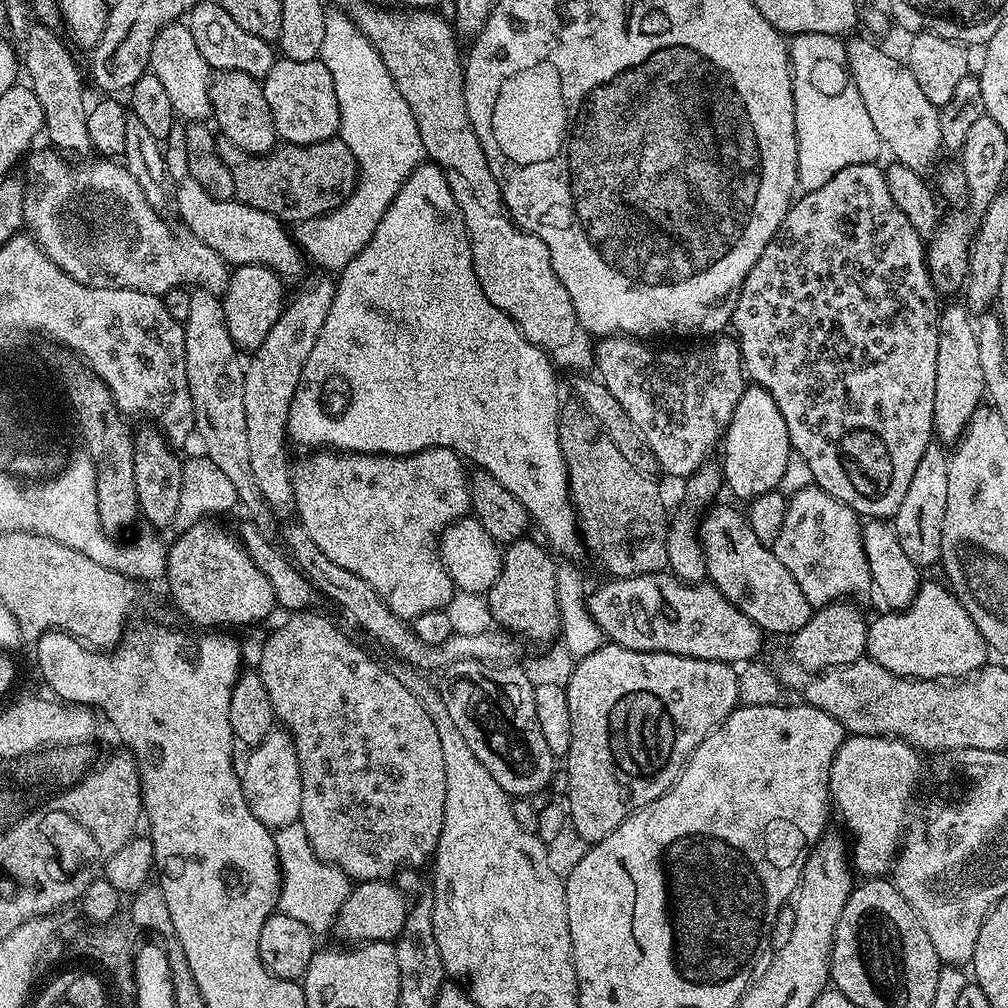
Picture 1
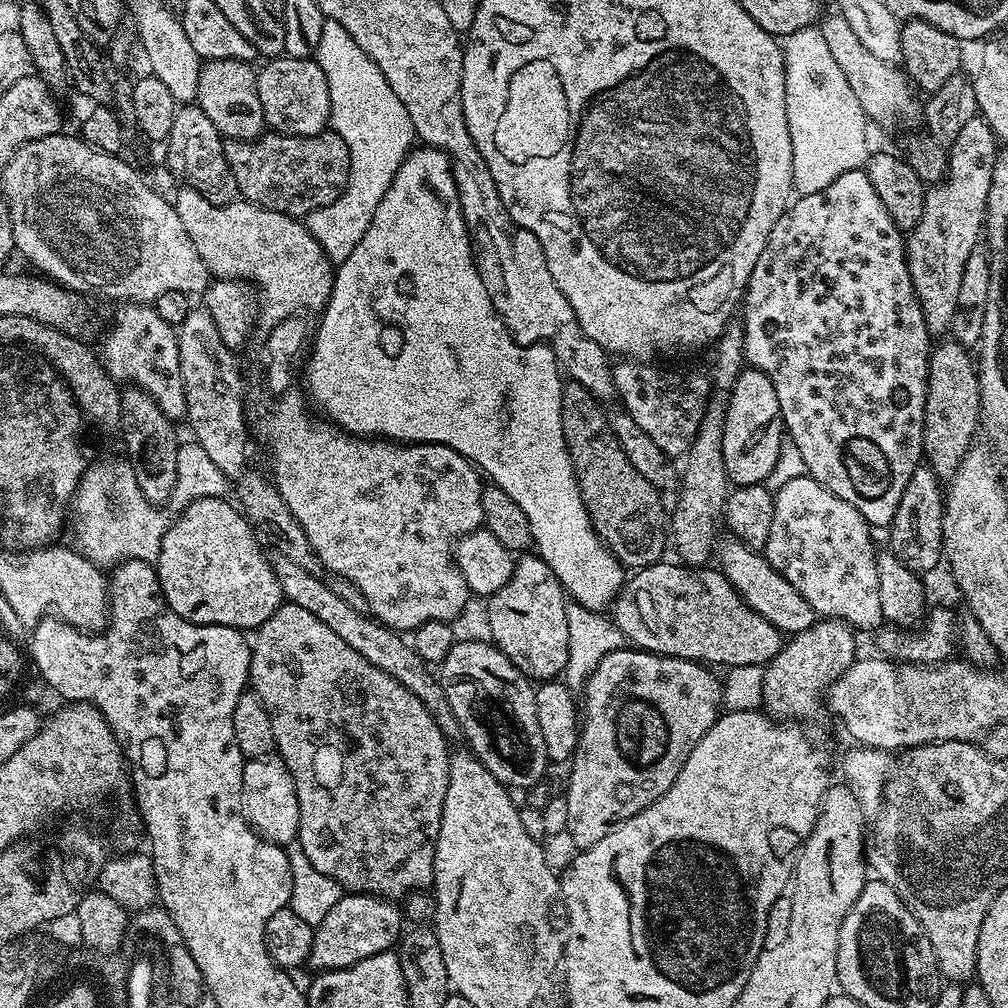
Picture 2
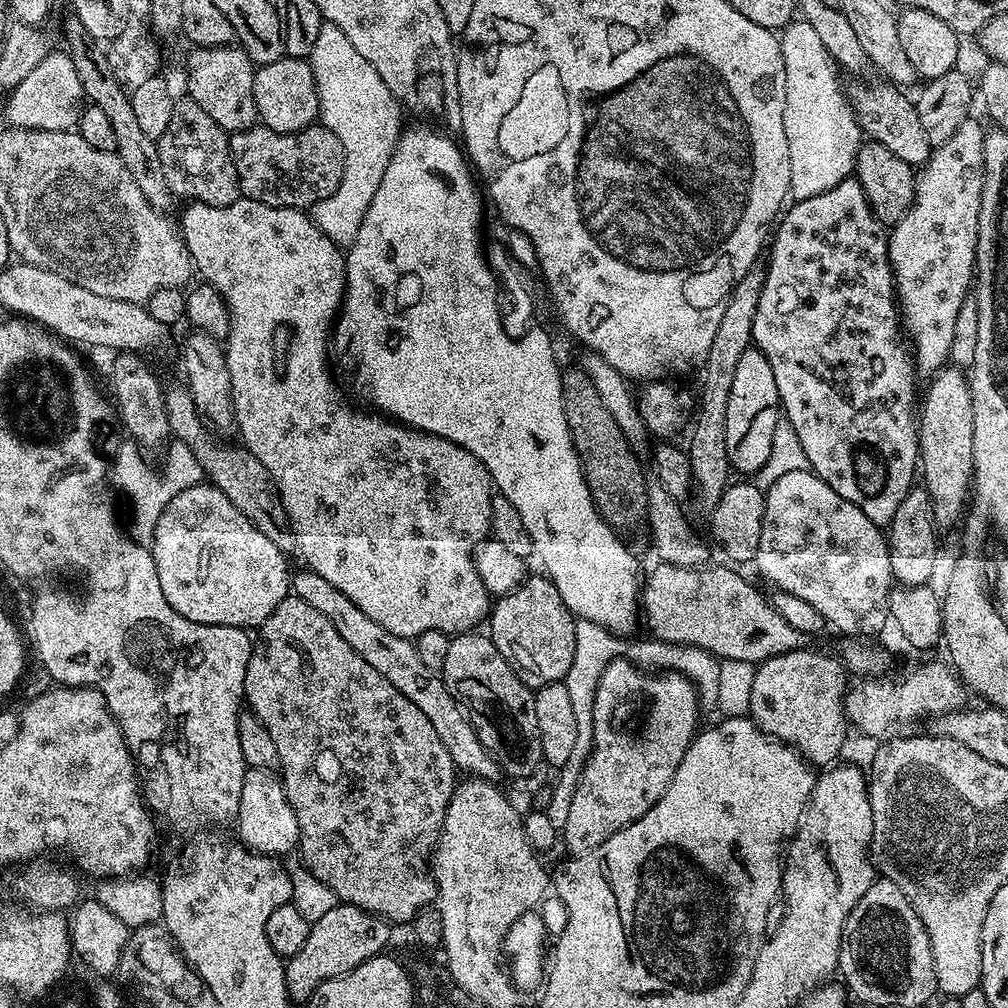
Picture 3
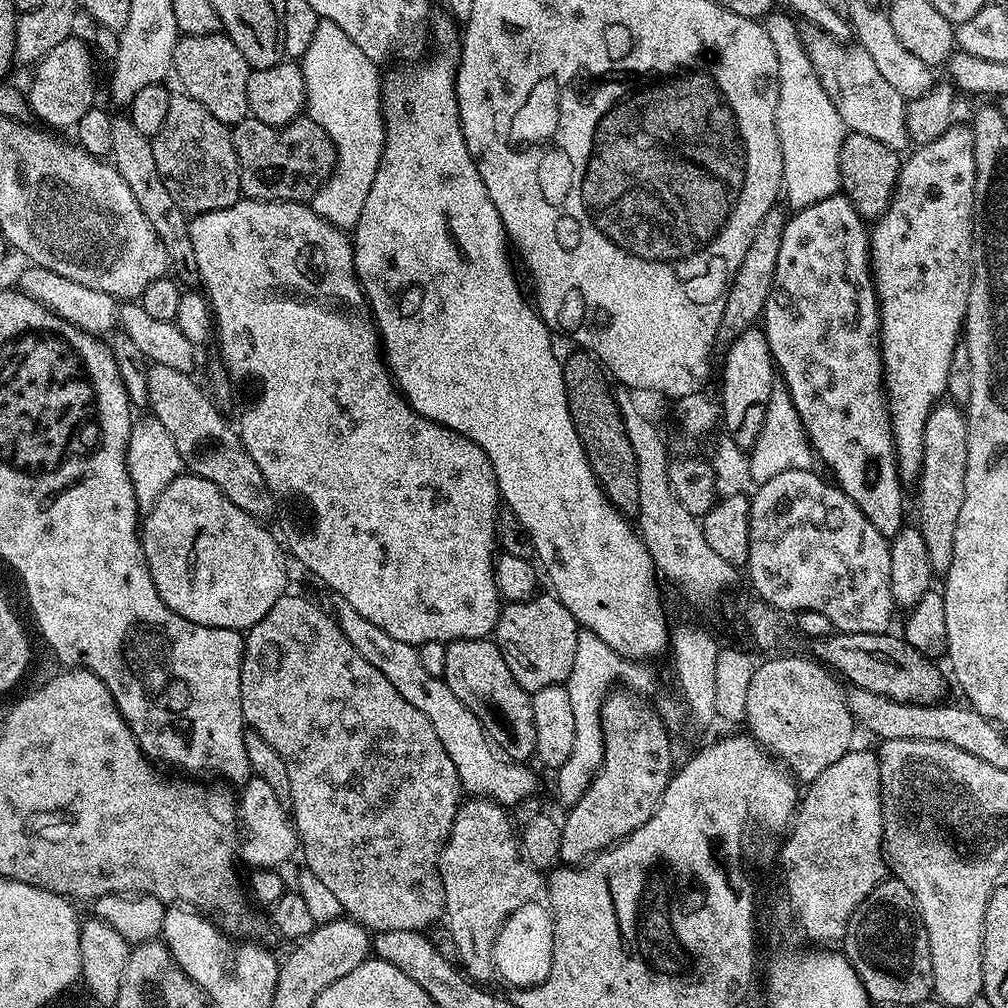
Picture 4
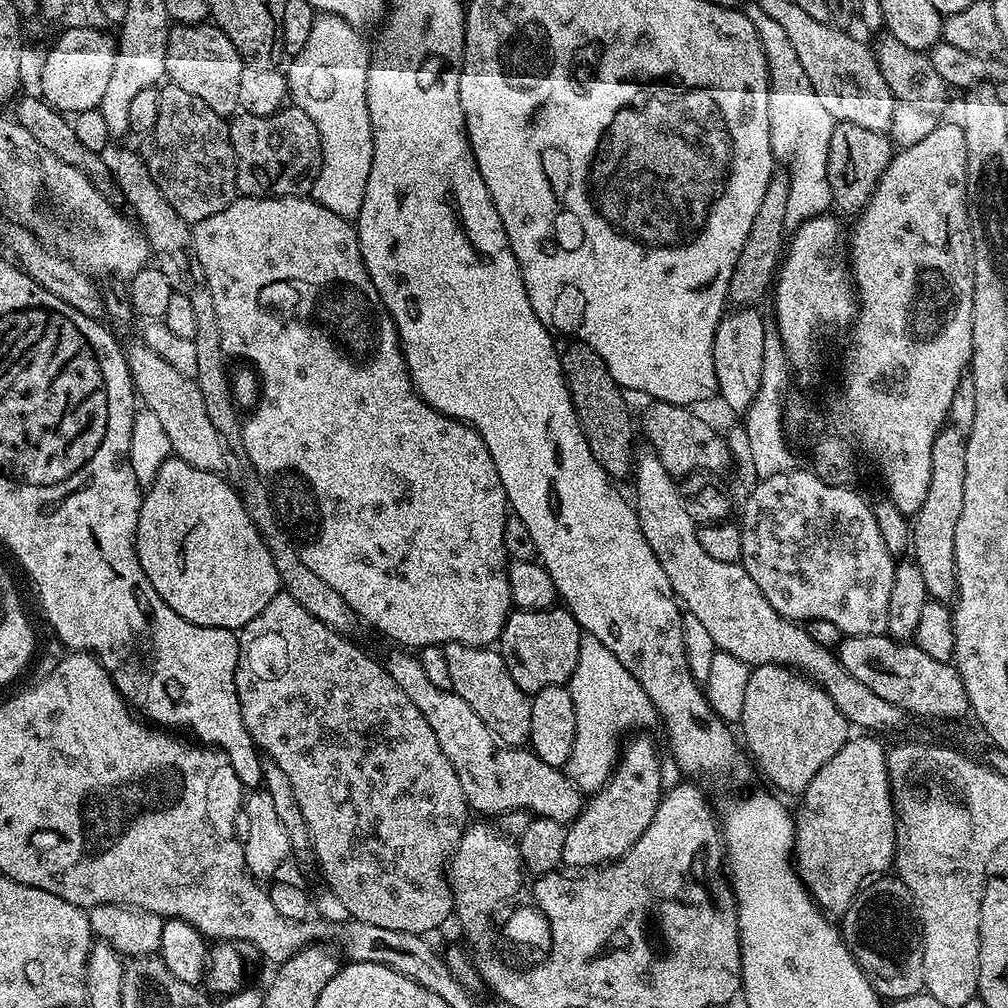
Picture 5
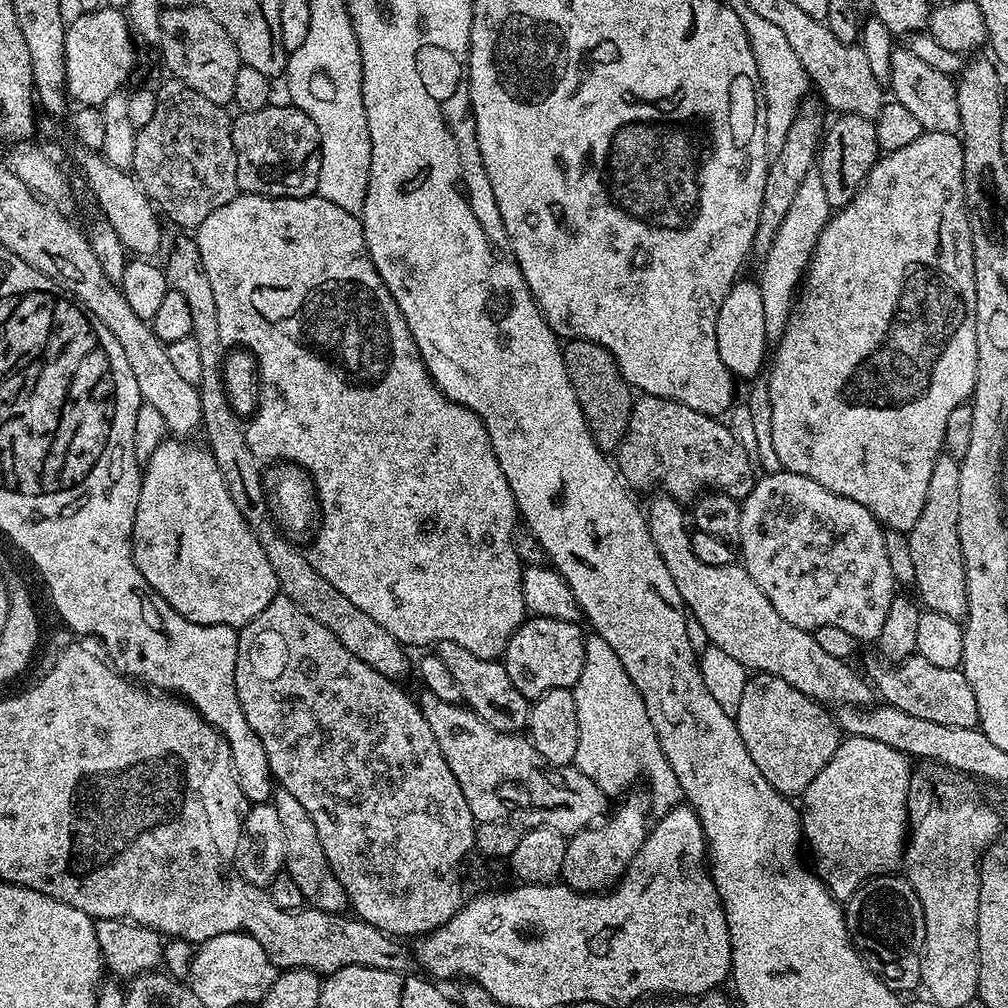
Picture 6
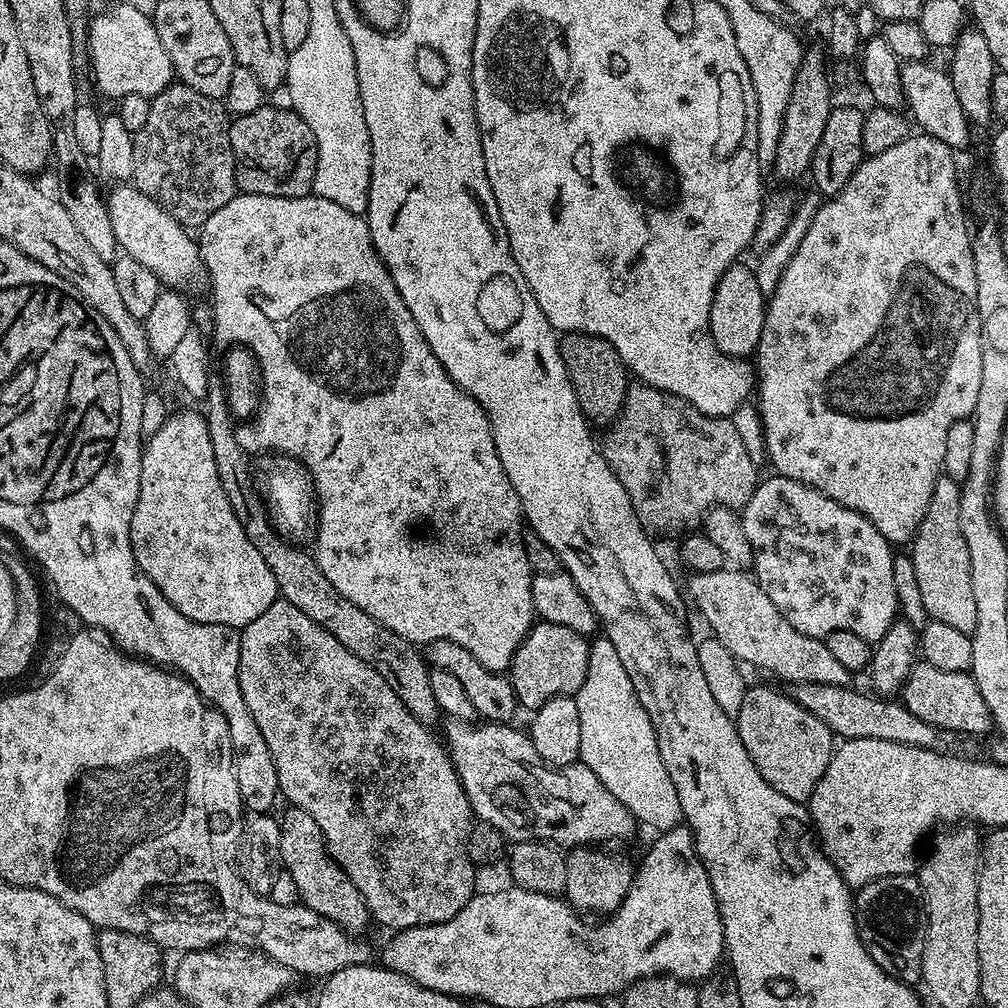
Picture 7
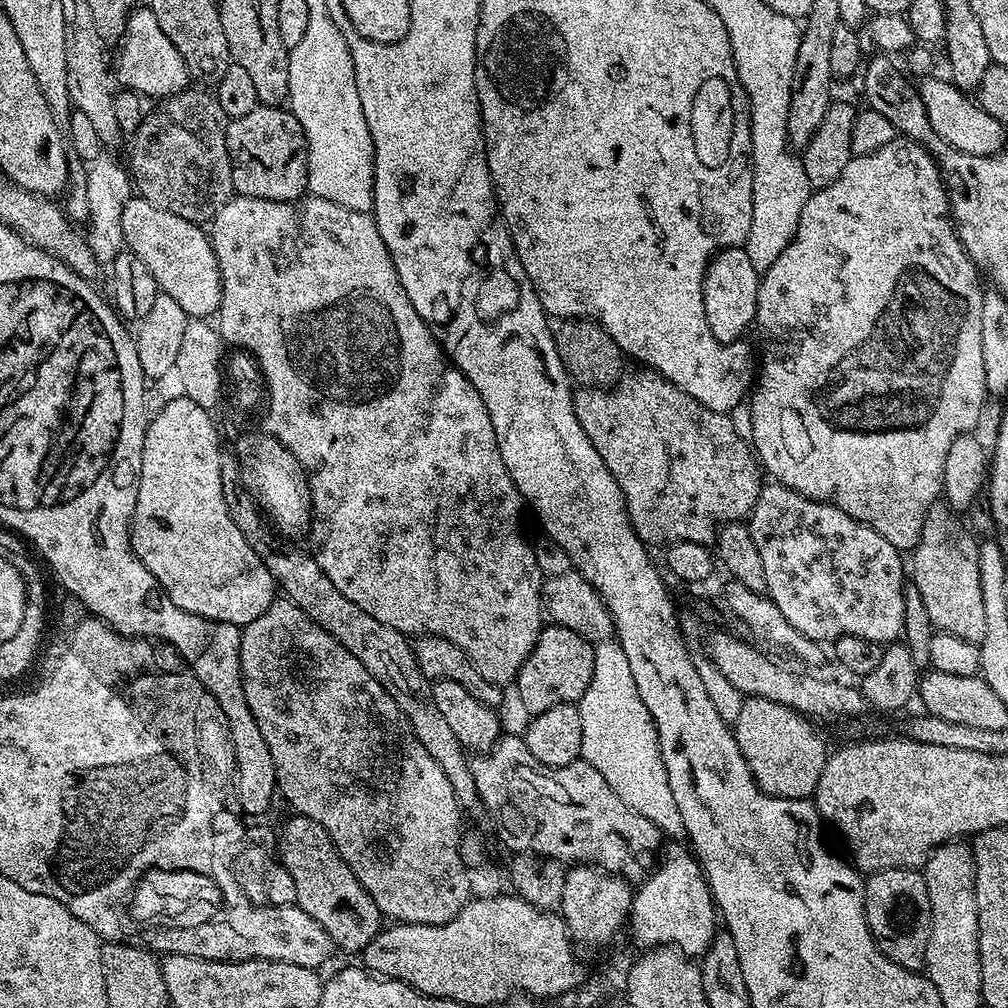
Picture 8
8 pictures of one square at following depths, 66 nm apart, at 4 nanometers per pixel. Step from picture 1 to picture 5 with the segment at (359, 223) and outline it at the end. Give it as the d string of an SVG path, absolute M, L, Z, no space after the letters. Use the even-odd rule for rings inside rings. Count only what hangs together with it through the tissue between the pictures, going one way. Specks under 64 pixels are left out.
M330 12L319 13L314 18L314 27L310 29L306 46L302 46L302 50L291 57L289 64L292 65L286 68L291 103L310 114L310 122L318 126L318 134L322 138L322 170L312 187L311 199L350 221L355 221L362 210L362 198L366 198L366 182L370 182L370 162L374 158L372 123L366 102L370 44L360 36L363 36L361 29L350 26L346 18L338 18L338 14Z

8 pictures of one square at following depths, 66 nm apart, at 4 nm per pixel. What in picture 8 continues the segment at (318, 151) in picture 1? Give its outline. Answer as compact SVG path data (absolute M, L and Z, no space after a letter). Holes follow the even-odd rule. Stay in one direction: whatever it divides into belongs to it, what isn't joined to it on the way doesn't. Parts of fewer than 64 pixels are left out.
M257 106L250 114L229 119L226 146L232 163L232 187L239 195L267 200L298 200L308 192L306 134L284 106Z

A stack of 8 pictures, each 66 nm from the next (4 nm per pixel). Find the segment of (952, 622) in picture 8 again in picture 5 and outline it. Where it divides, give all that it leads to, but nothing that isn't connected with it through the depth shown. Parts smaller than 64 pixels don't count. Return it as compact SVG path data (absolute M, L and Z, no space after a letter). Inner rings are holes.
M951 426L940 429L930 450L930 490L922 506L911 517L911 559L915 560L926 581L929 597L948 602L956 595L956 563L954 562L954 526L962 514L962 497L966 479L966 436Z

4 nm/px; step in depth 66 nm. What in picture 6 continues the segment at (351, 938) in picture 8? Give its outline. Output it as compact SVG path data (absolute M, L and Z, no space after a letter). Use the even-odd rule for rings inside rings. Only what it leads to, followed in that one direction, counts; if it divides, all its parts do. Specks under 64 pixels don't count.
M285 788L275 789L274 803L285 835L284 872L294 878L298 890L302 890L307 907L333 914L343 913L349 907L348 895L346 890L342 890L342 882L334 878L332 867L326 862L326 854L322 854L322 842L318 842L318 829L314 827L310 814L306 814L298 798L294 798L294 794Z

